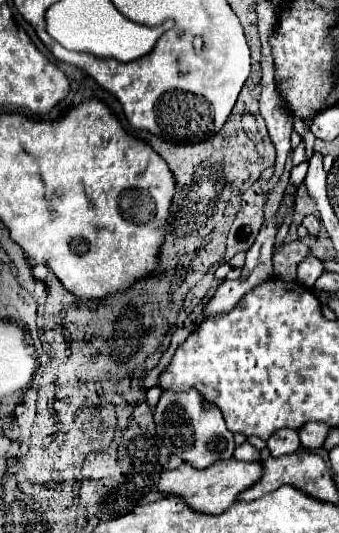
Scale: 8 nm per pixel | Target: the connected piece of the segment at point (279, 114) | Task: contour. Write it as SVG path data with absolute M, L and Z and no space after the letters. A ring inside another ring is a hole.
M267 41L267 45L263 45L263 57L261 57L261 97L259 97L259 113L263 115L271 141L277 149L277 163L275 163L275 175L269 181L269 187L275 185L275 181L279 179L283 165L285 165L285 157L291 153L291 145L289 145L289 137L293 131L293 119L291 115L285 111L283 107L283 99L277 93L275 87L275 65L273 65L273 55L271 55L271 45Z

